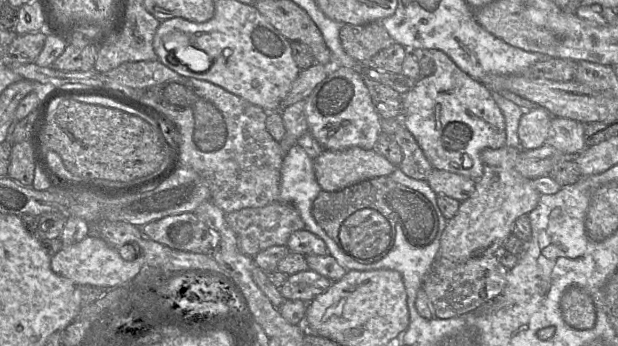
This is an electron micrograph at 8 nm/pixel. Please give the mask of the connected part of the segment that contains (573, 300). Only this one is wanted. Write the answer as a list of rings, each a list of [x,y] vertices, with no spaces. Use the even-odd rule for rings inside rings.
[[[578,286],[569,287],[561,297],[560,310],[564,321],[576,330],[592,329],[596,311],[591,296]]]

